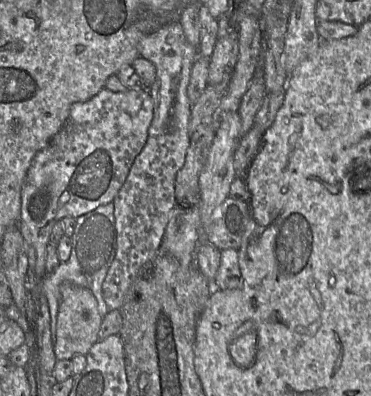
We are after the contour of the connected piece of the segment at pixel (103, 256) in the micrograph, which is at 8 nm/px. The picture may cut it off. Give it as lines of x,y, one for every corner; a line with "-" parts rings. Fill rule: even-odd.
114,203
98,206
93,211
76,218
76,227
72,239
72,250
69,259
60,262
54,272
46,274
40,280
40,288
46,296
50,313
50,331
53,344
56,341
57,315
61,295
59,287
64,281
89,289
97,300
98,310
103,317
109,308
102,296
102,284
107,271
115,257
117,231
115,226

